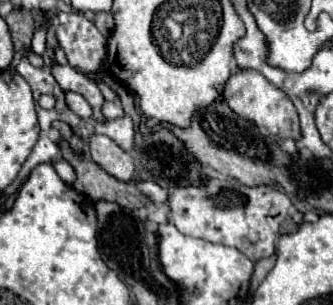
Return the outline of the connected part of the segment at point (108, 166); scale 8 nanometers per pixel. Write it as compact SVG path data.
M93 134L87 138L87 144L89 144L91 160L95 164L99 164L103 170L117 176L119 180L131 180L133 178L133 174L135 174L133 158L127 152L123 152L111 138Z

